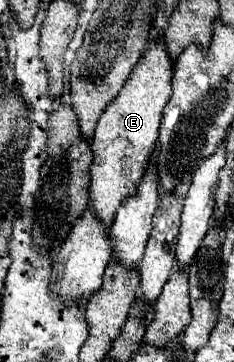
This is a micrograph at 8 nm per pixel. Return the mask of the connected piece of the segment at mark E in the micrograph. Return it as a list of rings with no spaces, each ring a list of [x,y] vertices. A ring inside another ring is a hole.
[[[164,41],[150,45],[132,69],[114,103],[108,105],[108,109],[98,121],[96,133],[90,143],[94,161],[90,165],[88,209],[106,229],[112,225],[120,205],[128,197],[136,195],[142,175],[148,169],[148,161],[152,157],[152,151],[156,149],[162,109],[172,93],[172,73],[174,69],[164,49]]]

